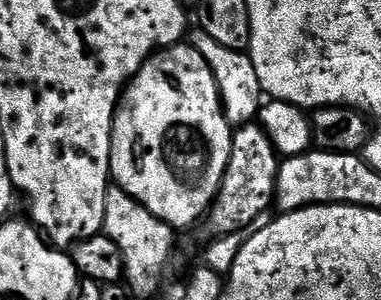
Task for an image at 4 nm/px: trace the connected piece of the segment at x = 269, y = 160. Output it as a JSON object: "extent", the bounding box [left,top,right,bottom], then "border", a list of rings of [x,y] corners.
{"extent":[204,121,280,240],"border":[[[257,121],[235,127],[233,132],[232,157],[228,161],[220,193],[214,199],[204,220],[204,228],[206,227],[211,240],[236,233],[242,226],[250,225],[260,213],[271,210],[275,202],[274,190],[278,180],[280,156],[268,133],[264,133]]]}

